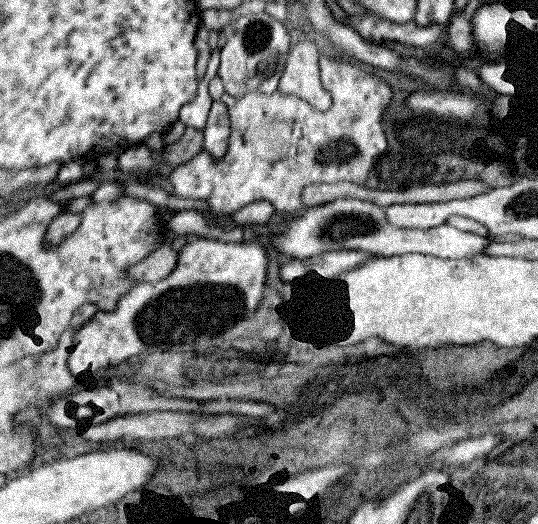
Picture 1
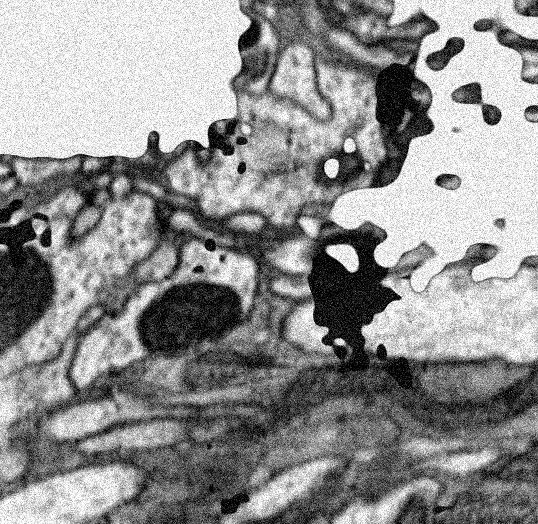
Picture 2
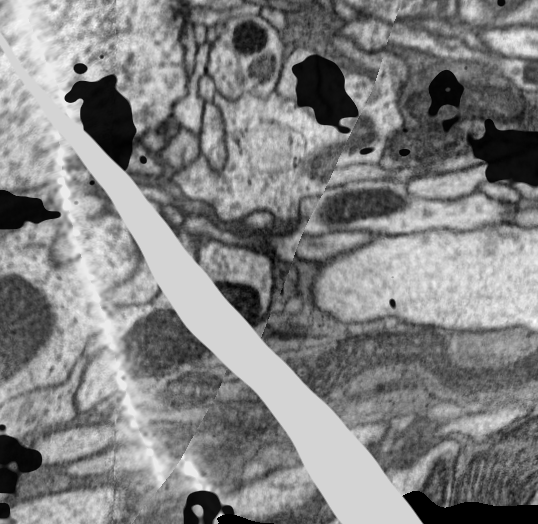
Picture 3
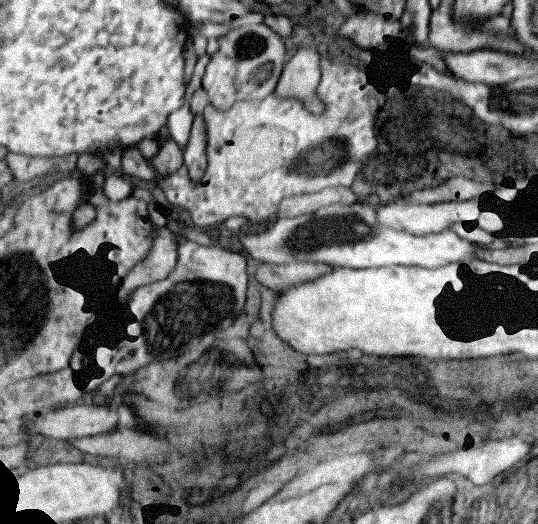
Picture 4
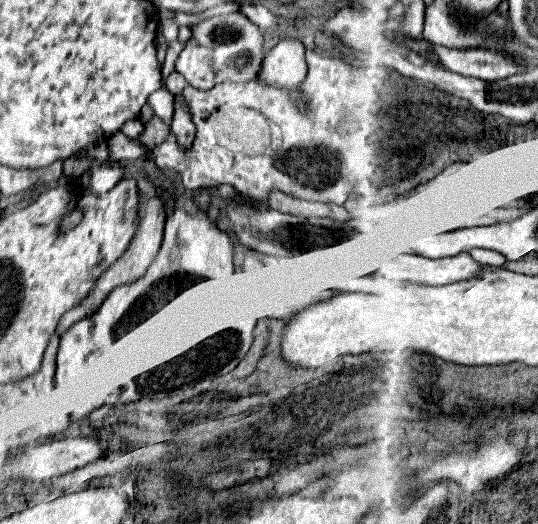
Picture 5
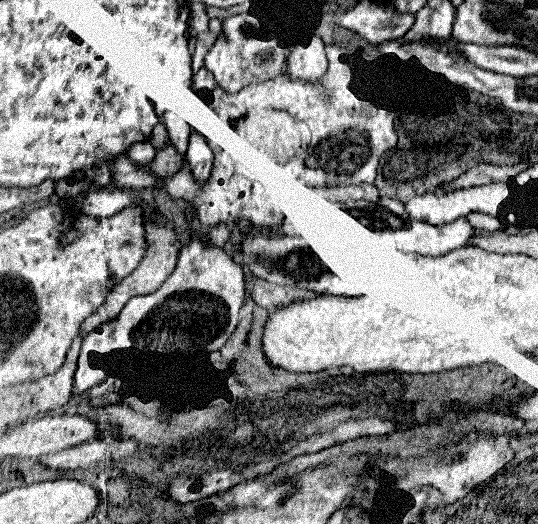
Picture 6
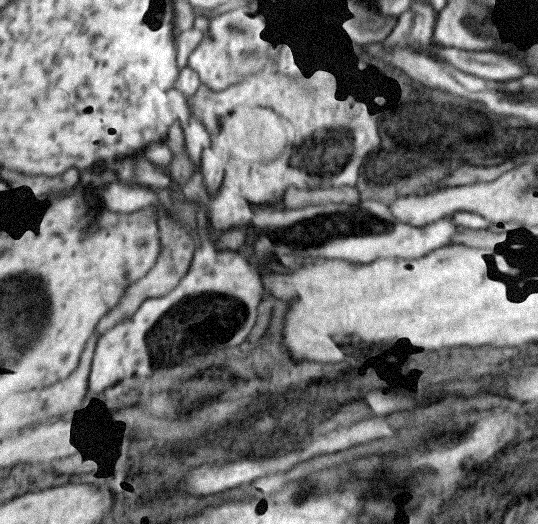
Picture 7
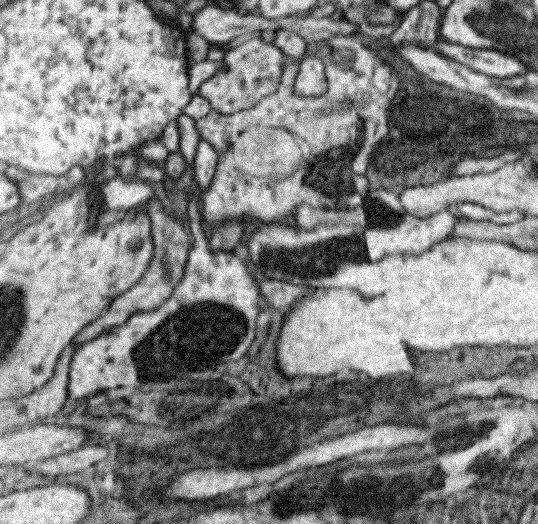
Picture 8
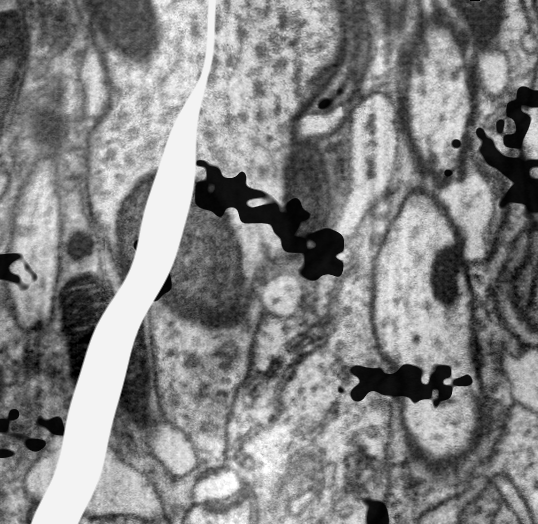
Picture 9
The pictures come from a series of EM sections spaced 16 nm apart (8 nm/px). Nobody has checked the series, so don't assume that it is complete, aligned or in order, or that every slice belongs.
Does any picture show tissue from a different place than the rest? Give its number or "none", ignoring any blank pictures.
9

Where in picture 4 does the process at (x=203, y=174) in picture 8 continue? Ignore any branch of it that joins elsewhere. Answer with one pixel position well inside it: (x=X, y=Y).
(x=195, y=157)

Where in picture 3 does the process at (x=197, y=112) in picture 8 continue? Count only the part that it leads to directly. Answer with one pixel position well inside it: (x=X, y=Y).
(x=206, y=89)

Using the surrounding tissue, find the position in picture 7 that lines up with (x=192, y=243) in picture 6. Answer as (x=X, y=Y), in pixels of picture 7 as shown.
(x=206, y=247)

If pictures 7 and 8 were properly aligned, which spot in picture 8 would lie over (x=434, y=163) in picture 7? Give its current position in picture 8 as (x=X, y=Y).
(x=439, y=153)

